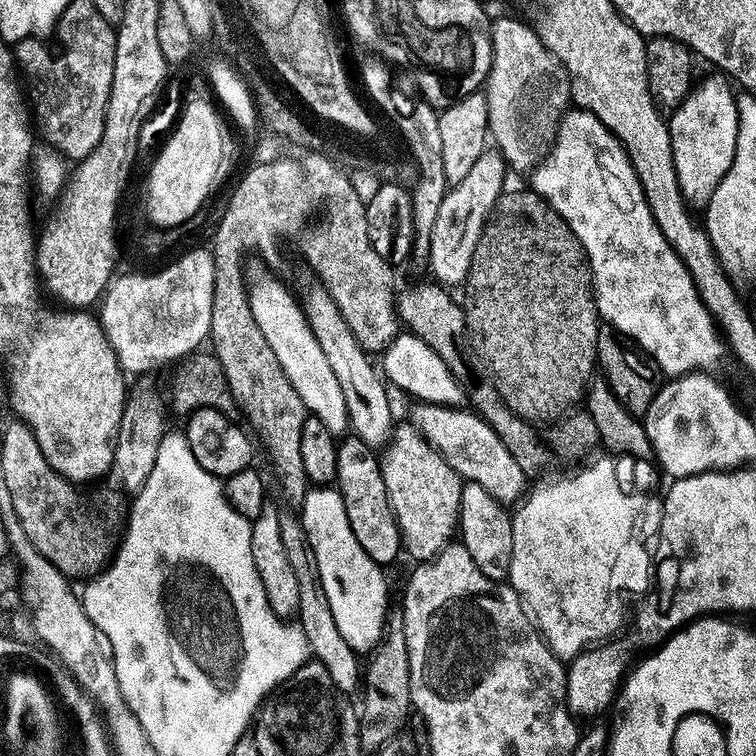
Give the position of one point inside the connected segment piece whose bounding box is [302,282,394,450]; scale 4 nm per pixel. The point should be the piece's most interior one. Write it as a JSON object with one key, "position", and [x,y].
{"position":[369,412]}

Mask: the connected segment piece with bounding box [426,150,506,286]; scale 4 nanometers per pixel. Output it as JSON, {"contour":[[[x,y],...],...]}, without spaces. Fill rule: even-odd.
{"contour":[[[486,150],[480,155],[478,162],[474,162],[470,174],[459,177],[447,189],[430,234],[426,265],[427,271],[432,271],[431,279],[435,283],[441,286],[460,286],[468,279],[468,271],[474,262],[474,250],[478,246],[484,225],[488,223],[497,200],[505,191],[504,172],[506,173],[506,165],[503,156],[495,150]]]}

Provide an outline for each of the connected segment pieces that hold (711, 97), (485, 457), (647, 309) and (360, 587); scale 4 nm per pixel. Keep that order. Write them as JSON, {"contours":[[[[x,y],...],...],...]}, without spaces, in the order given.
{"contours":[[[[712,75],[716,76],[708,76],[701,84],[699,81],[693,87],[687,98],[671,113],[672,120],[670,116],[667,121],[678,186],[682,190],[685,204],[692,210],[703,210],[708,207],[714,190],[722,182],[726,170],[732,165],[738,140],[738,110],[736,109],[736,96],[734,91],[732,92],[733,85],[723,75]]],[[[416,402],[413,405],[410,424],[424,436],[433,448],[440,452],[445,462],[456,471],[462,481],[482,486],[482,490],[486,490],[486,494],[490,494],[499,504],[503,505],[507,505],[508,500],[519,501],[525,495],[526,477],[521,467],[514,462],[514,454],[510,454],[510,450],[502,442],[502,438],[498,438],[498,434],[494,434],[492,427],[477,416],[475,411],[463,412],[463,407],[448,407],[444,404]]],[[[573,107],[565,112],[560,120],[560,127],[556,129],[556,140],[551,148],[548,149],[547,156],[532,169],[530,173],[531,191],[537,192],[543,200],[547,200],[550,207],[562,217],[570,226],[570,230],[582,242],[585,254],[588,255],[588,264],[592,268],[592,286],[596,294],[596,310],[600,314],[601,321],[607,322],[618,331],[624,332],[631,340],[641,348],[654,361],[655,367],[665,377],[675,378],[683,376],[693,370],[712,370],[712,367],[719,362],[723,356],[726,356],[726,344],[722,339],[722,333],[712,315],[706,310],[686,266],[680,261],[680,255],[666,242],[658,222],[654,222],[654,214],[650,214],[650,206],[644,201],[644,191],[636,177],[636,171],[632,168],[630,158],[626,154],[624,147],[616,140],[616,136],[598,118],[593,112],[582,108]]],[[[309,487],[303,504],[299,505],[298,515],[300,521],[304,523],[306,538],[314,550],[314,558],[318,562],[318,574],[322,578],[322,590],[326,590],[326,599],[330,602],[330,611],[334,614],[334,622],[337,623],[342,638],[346,638],[346,642],[350,642],[350,646],[358,654],[371,653],[383,639],[385,621],[390,615],[385,569],[375,564],[370,554],[366,554],[366,550],[358,546],[358,538],[354,538],[354,530],[350,530],[350,518],[346,518],[346,506],[342,506],[342,498],[335,487]]]]}

